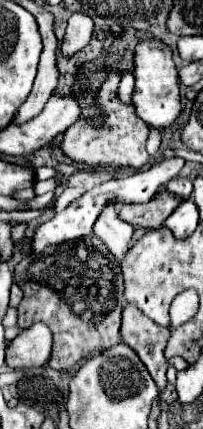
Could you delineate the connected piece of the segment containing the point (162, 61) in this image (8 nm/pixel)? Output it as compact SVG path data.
M155 38L143 40L135 48L135 90L131 94L135 114L149 124L151 128L165 130L169 128L181 114L181 96L179 96L179 76L177 66L173 62L171 50Z

